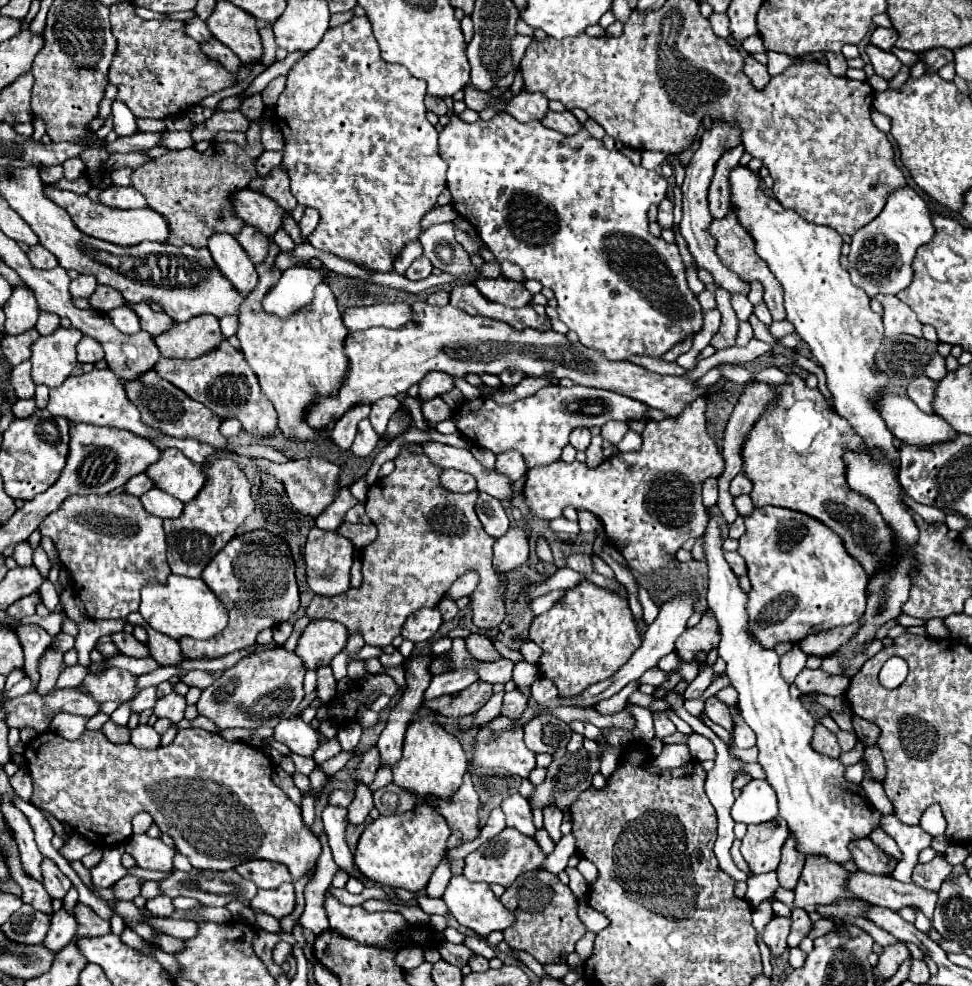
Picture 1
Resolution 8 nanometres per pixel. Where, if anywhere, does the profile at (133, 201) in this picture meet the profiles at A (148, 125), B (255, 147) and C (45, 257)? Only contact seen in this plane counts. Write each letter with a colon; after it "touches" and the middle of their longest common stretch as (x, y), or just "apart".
A: apart
B: touches (141, 193)
C: apart

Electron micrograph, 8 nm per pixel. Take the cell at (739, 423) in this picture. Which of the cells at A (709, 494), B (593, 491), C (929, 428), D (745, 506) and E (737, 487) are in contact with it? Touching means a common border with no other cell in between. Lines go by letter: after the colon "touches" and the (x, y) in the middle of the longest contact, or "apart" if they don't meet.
A: touches (717, 490)
B: touches (724, 464)
C: apart
D: touches (734, 507)
E: touches (730, 482)

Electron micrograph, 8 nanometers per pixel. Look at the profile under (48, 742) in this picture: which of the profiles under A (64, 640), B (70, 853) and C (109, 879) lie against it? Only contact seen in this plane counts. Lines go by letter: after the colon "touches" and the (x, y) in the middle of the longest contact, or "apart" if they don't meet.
A: apart
B: touches (85, 838)
C: touches (113, 844)

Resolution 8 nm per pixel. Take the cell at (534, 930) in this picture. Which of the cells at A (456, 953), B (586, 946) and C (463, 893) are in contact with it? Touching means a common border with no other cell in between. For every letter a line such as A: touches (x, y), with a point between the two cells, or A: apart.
A: apart
B: touches (578, 940)
C: touches (510, 911)

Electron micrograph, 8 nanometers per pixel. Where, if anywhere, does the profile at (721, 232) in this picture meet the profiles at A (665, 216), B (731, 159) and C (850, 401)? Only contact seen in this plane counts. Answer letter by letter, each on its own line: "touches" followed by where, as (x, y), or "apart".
A: apart
B: touches (724, 216)
C: touches (762, 258)

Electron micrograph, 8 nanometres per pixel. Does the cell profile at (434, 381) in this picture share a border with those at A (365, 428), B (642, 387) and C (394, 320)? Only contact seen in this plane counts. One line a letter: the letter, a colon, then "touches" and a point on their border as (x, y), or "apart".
A: apart
B: touches (437, 370)
C: apart

